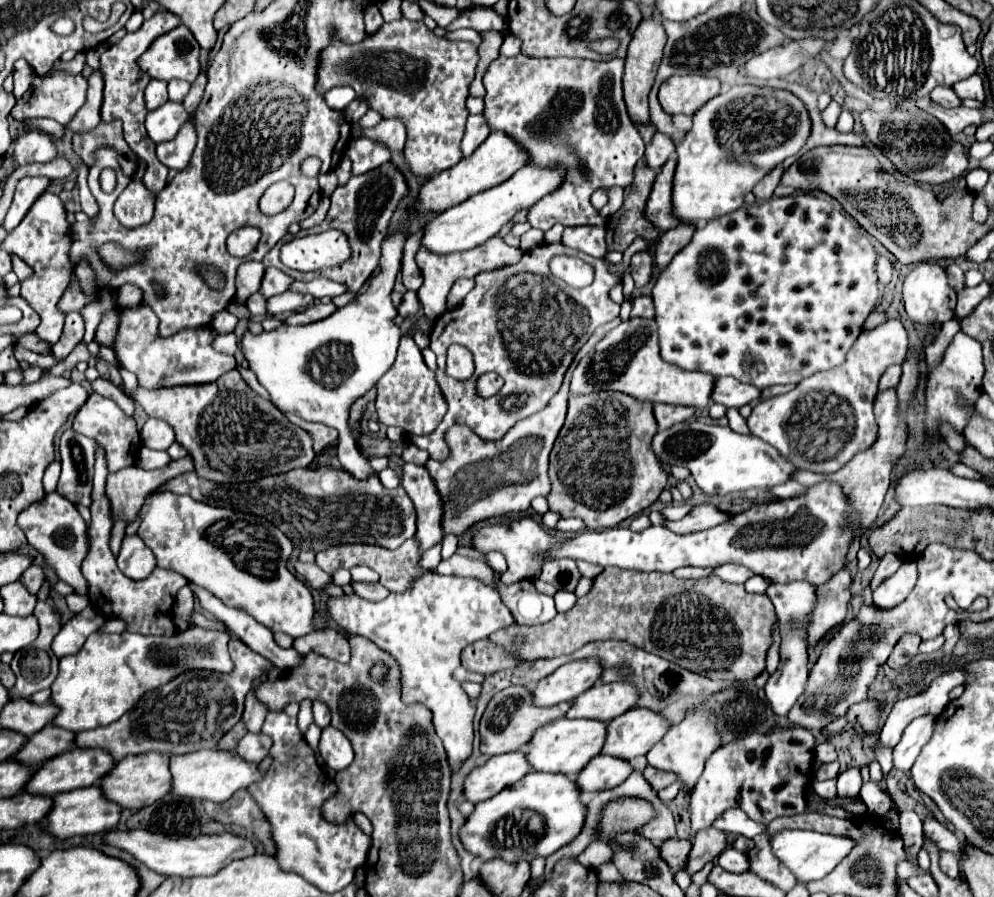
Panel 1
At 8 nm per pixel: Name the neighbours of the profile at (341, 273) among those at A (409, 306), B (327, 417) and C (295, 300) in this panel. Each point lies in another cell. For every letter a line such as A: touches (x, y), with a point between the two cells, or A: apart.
A: apart
B: touches (380, 255)
C: apart

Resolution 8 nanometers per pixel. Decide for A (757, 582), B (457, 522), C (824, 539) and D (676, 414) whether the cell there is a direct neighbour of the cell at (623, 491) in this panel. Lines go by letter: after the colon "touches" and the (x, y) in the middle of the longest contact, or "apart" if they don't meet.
A: apart
B: touches (554, 443)
C: touches (605, 528)
D: touches (655, 417)

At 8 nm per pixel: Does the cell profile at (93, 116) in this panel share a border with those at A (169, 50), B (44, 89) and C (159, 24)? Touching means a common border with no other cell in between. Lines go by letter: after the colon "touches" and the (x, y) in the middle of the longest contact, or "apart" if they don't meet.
A: apart
B: touches (82, 105)
C: touches (102, 93)

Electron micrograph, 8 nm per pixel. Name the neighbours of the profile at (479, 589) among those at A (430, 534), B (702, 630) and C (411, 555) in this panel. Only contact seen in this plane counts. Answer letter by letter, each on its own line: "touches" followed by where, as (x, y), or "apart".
A: apart
B: touches (499, 629)
C: touches (412, 585)

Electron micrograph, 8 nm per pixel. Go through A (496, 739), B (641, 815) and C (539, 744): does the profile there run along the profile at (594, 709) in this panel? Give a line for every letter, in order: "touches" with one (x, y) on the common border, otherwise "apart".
A: touches (568, 709)
B: apart
C: touches (587, 718)

